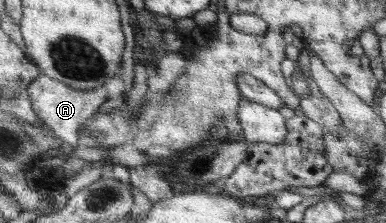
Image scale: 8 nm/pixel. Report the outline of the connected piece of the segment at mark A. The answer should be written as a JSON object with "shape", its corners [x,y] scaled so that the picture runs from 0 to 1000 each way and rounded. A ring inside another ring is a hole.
{"shape":[[[111,327],[70,381],[67,408],[96,525],[132,574],[145,614],[192,664],[207,641],[202,587],[210,561],[256,498],[256,480],[275,453],[275,395],[269,386],[212,408],[176,390],[168,372],[135,354]]]}

